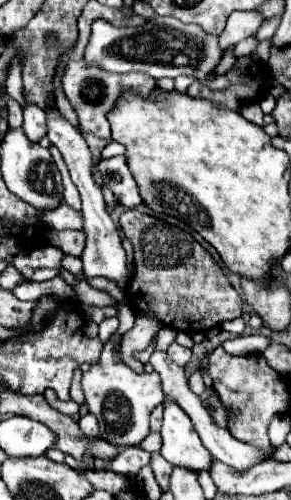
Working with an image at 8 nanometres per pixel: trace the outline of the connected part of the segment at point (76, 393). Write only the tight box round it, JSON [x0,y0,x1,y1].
[70,369,85,406]

